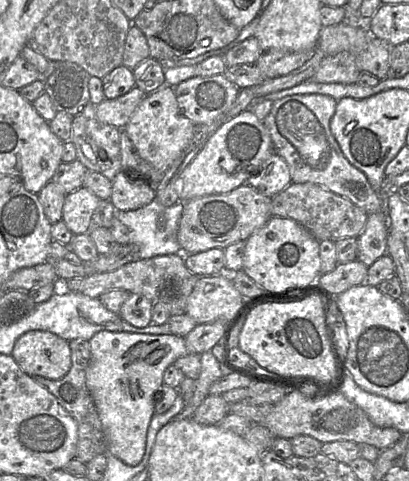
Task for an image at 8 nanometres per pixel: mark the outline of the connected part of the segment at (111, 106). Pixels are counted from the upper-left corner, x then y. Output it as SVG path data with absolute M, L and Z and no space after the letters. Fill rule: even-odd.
M139 87L115 99L105 98L96 105L97 118L108 125L123 129L147 94Z

